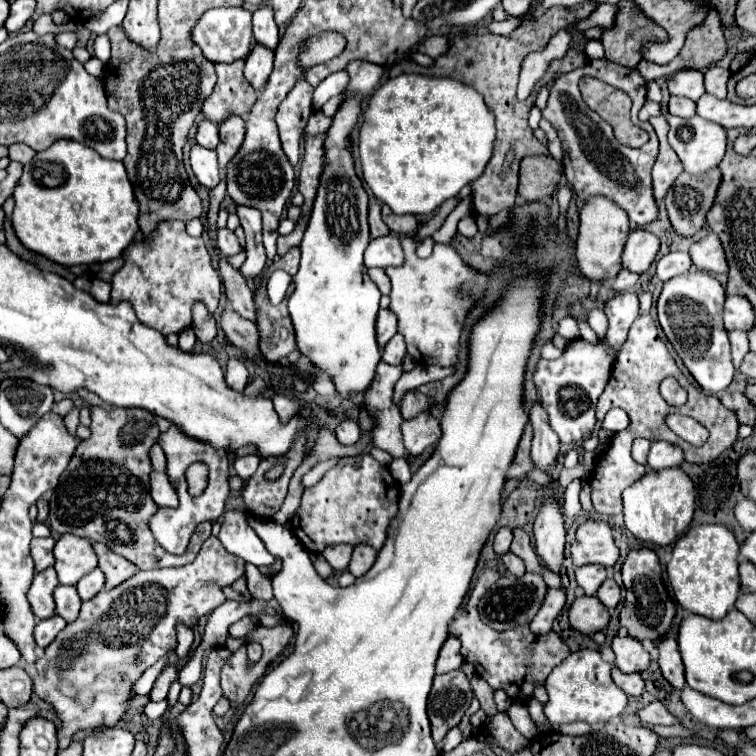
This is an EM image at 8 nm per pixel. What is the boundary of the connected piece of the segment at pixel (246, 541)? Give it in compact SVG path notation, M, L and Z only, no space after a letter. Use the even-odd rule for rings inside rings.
M228 510L222 520L222 530L218 534L218 540L222 546L240 556L244 562L250 562L258 568L262 566L272 566L274 556L266 550L266 546L260 542L256 532L246 524L244 514L238 510Z

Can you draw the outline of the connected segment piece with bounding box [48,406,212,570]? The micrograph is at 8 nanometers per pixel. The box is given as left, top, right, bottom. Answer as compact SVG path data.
M92 406L92 426L90 428L92 428L92 436L78 444L66 472L60 476L54 496L50 498L50 516L48 516L50 528L58 534L70 532L74 536L88 538L90 542L102 542L108 548L112 548L116 554L130 560L140 570L172 568L172 566L190 564L200 552L202 542L210 536L210 526L212 526L210 522L204 522L194 530L188 550L182 556L170 556L166 550L162 550L148 528L148 518L156 512L156 504L150 498L150 486L148 486L148 472L152 472L148 450L158 438L156 416L150 412L138 410L138 408L112 408L112 412L106 412L104 408Z

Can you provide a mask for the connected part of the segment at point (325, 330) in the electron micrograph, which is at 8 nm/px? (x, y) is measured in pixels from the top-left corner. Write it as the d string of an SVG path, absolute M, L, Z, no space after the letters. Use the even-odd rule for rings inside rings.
M354 60L346 66L346 70L350 74L348 90L356 92L356 96L340 106L334 116L334 124L328 128L328 164L324 166L314 210L302 238L300 270L294 276L296 288L288 300L288 310L296 332L296 348L332 380L340 400L352 400L352 394L364 392L372 384L376 366L382 360L374 332L376 314L380 308L380 290L370 280L368 268L362 260L362 254L370 242L366 220L368 194L354 172L352 154L344 146L358 120L362 98L376 88L384 68Z

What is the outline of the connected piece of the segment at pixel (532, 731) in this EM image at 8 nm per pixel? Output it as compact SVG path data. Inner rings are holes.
M513 702L510 708L506 710L506 714L510 716L512 724L514 724L520 732L524 732L524 736L526 736L528 740L532 740L532 738L536 736L536 724L534 724L534 720L532 720L530 714L528 714L526 702Z

